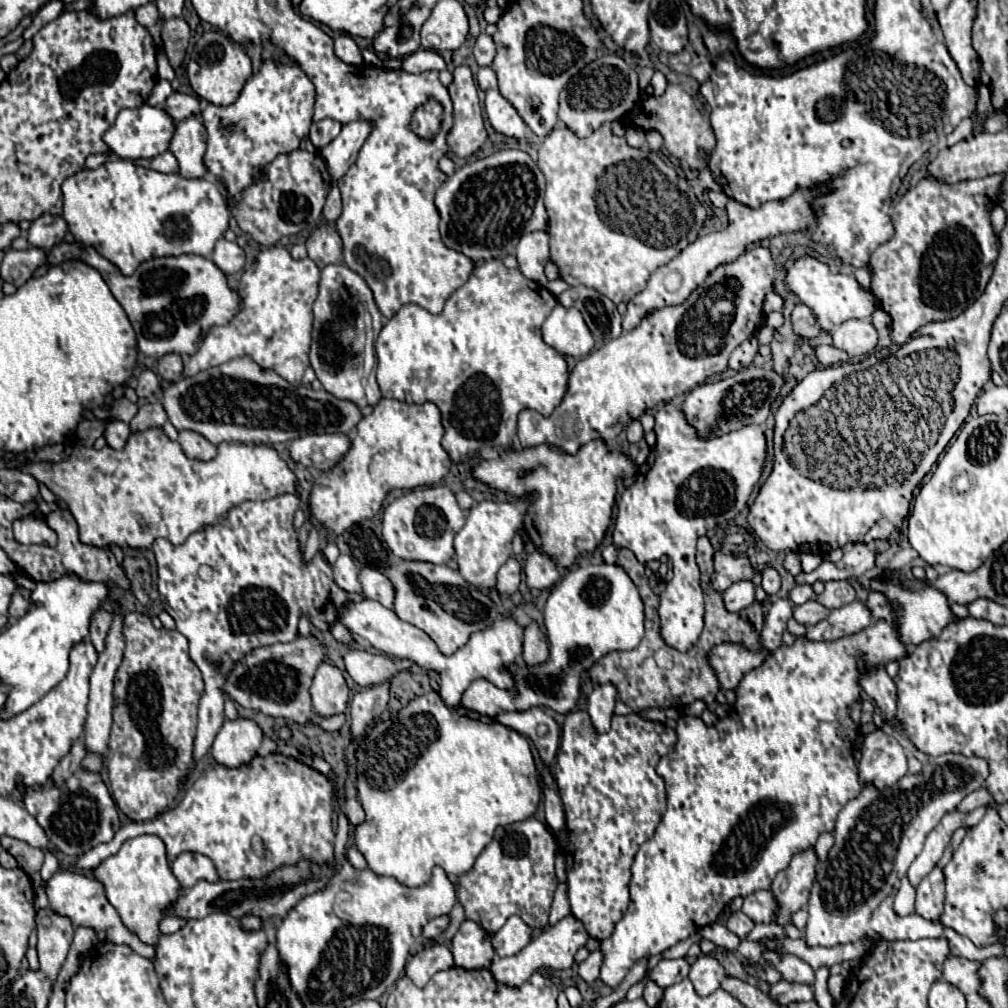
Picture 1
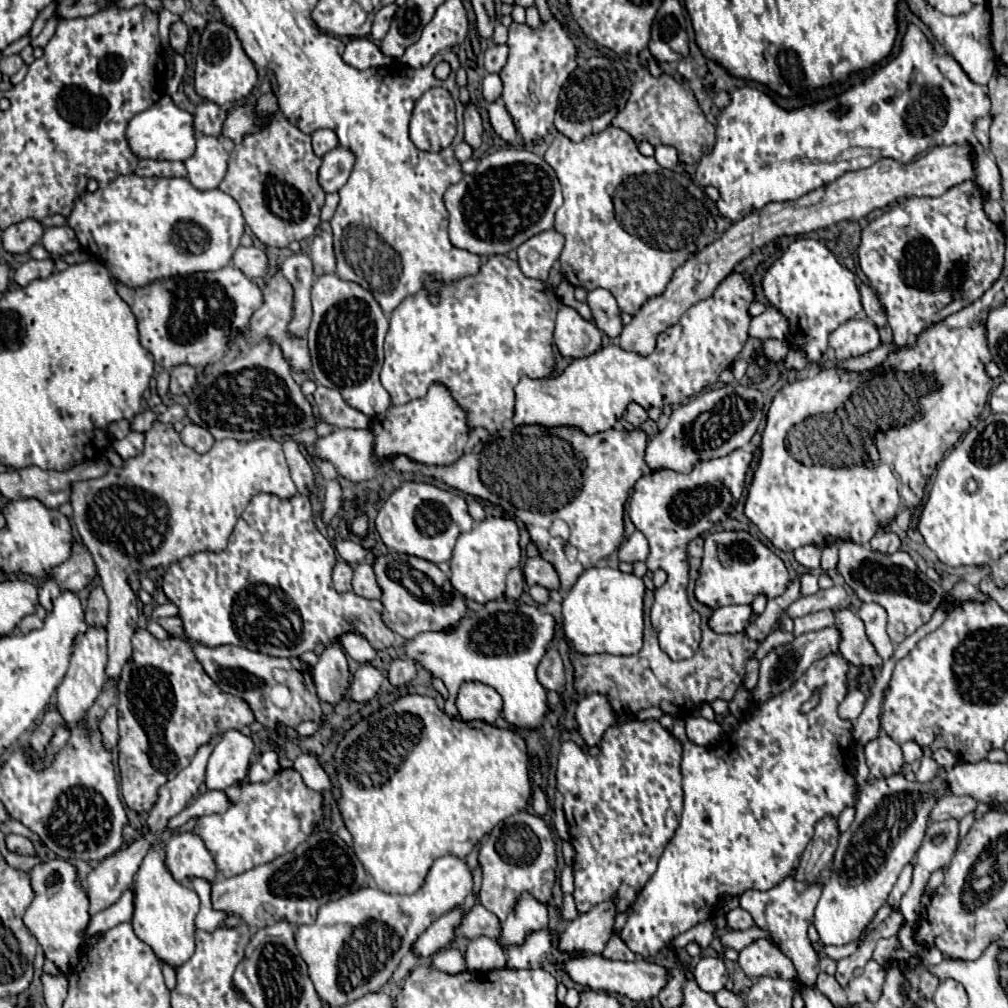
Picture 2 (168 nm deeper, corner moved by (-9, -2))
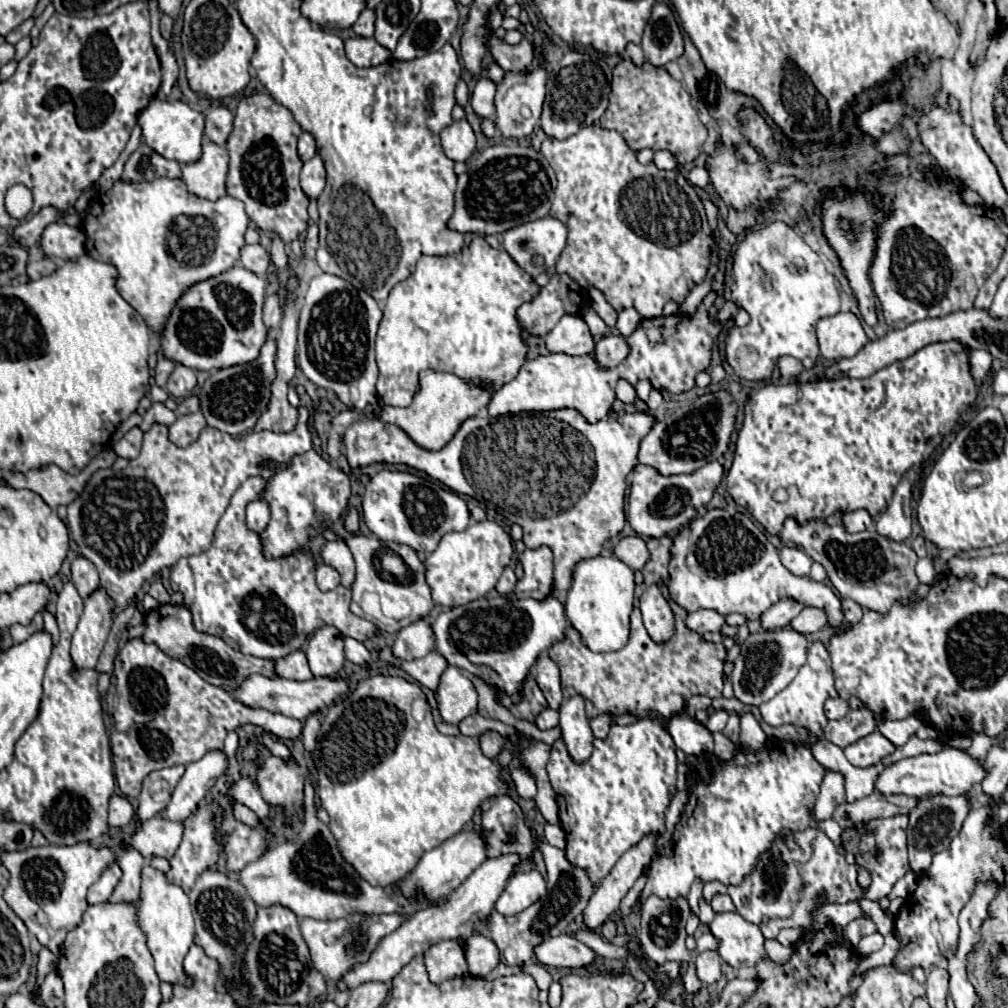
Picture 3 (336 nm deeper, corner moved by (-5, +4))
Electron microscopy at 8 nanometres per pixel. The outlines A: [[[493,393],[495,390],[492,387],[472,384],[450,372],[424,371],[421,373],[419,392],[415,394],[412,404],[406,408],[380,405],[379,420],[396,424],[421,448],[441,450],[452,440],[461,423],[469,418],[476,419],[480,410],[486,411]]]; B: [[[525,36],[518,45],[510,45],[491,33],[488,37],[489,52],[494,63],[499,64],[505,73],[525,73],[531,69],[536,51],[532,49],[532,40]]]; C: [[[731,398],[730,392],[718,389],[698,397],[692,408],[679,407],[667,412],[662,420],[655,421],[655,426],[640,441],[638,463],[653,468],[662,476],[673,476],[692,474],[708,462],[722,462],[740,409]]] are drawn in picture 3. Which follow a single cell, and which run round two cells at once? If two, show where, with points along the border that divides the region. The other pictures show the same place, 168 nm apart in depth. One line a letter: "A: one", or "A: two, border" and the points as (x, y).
A: one
B: one
C: one

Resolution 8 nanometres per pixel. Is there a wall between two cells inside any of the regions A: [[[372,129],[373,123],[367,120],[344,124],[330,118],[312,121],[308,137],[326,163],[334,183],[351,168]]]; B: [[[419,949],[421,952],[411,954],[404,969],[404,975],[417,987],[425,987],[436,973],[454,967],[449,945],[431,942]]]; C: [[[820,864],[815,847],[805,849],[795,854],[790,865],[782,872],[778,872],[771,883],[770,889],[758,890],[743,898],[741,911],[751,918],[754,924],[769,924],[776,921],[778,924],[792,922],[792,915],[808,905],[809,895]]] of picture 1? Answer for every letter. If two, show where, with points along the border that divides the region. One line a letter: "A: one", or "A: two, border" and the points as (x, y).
A: two, border (343, 124), (332, 140), (317, 149)
B: one
C: two, border (770, 889), (776, 903), (776, 920)

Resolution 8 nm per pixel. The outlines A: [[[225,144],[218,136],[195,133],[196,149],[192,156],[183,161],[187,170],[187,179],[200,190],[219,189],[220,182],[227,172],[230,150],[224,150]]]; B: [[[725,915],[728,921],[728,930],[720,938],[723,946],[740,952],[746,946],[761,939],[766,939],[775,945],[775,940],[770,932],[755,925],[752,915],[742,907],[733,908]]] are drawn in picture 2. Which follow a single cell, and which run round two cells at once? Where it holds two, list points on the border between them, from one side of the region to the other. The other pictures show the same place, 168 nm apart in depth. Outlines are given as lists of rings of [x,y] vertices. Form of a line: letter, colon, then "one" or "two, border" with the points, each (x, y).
A: one
B: two, border (755, 925), (751, 925), (743, 930), (728, 930)

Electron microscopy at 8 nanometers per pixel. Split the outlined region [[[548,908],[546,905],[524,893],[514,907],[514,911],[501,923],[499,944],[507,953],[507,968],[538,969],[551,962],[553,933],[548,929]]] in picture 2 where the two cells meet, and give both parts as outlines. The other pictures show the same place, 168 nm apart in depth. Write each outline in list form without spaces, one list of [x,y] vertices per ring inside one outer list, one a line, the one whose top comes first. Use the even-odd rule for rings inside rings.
[[[524,893],[514,911],[501,923],[499,944],[504,951],[523,946],[530,934],[548,929],[548,908],[546,905]]]
[[[551,929],[539,930],[528,936],[523,946],[509,948],[507,953],[507,968],[538,969],[551,962],[553,945]]]

